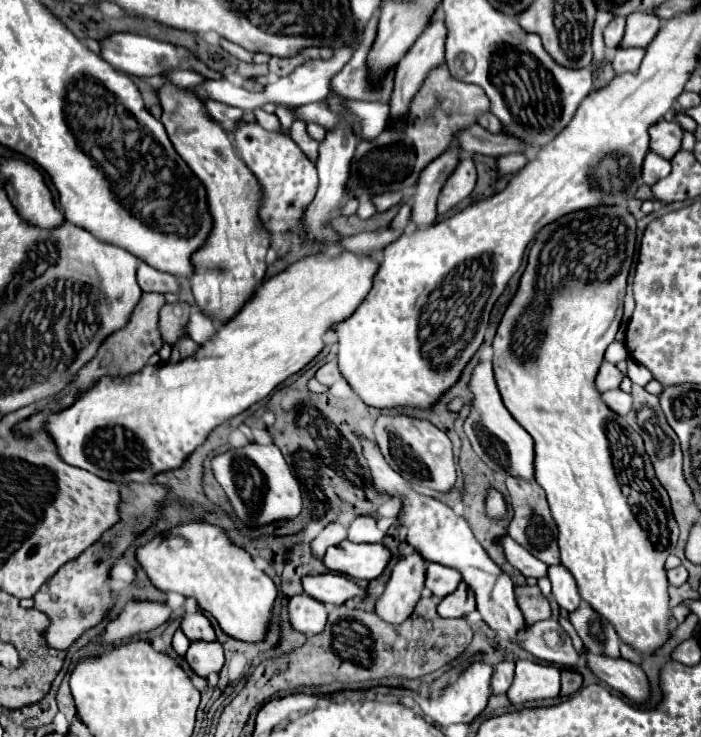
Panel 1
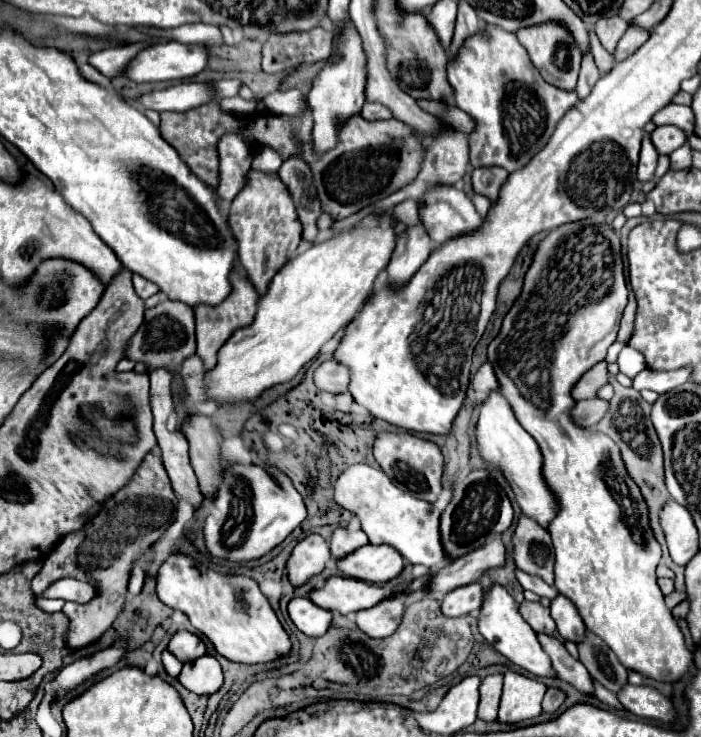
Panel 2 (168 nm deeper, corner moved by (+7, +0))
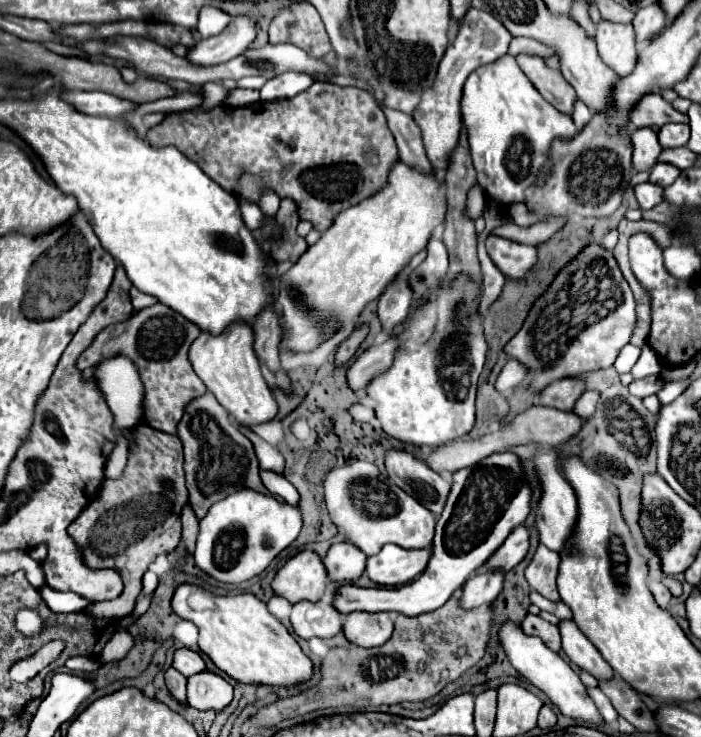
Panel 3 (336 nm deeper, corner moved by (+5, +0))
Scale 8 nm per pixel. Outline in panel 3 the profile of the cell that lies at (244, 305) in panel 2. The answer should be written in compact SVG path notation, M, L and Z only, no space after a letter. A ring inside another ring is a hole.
M237 320L229 324L221 334L213 336L205 330L195 338L189 350L189 360L197 376L205 382L207 390L217 398L217 402L233 416L237 424L255 426L275 418L277 402L261 376L259 360L253 350L253 330L247 322Z

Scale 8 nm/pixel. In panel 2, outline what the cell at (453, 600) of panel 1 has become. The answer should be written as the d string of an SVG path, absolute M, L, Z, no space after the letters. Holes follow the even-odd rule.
M475 582L449 592L441 604L441 610L447 616L467 616L479 610L481 602L483 602L483 586Z

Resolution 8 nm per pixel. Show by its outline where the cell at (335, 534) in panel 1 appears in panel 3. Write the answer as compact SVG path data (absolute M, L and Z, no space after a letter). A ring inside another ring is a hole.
M301 550L277 572L273 590L287 598L291 604L299 600L317 602L325 592L327 580L327 570L319 554L313 550Z

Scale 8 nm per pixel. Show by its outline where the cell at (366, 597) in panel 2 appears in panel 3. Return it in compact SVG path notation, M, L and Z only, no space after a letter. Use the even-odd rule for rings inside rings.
M511 452L491 454L477 466L455 472L447 504L435 526L433 554L427 570L411 584L397 588L359 588L355 584L343 584L335 592L333 606L341 614L363 610L403 612L405 616L419 616L441 608L451 594L461 588L463 582L505 542L509 532L525 522L529 516L529 498L531 492L519 472L519 460Z

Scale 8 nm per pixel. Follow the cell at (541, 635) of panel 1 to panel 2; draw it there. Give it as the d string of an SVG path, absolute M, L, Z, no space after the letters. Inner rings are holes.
M539 634L539 642L547 650L551 662L553 662L553 668L557 670L557 674L559 674L561 680L569 682L581 694L595 696L595 688L593 688L593 680L591 680L589 672L585 670L585 666L579 660L575 660L565 650L565 646L555 636Z

